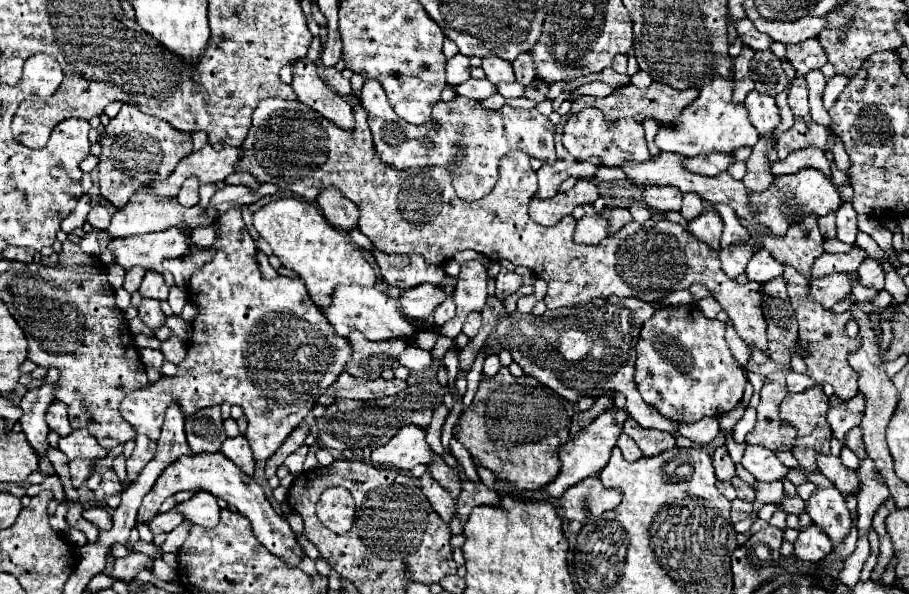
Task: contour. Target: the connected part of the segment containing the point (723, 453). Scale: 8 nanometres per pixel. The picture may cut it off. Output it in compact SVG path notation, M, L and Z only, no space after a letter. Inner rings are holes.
M717 446L713 452L715 476L721 480L731 480L735 476L735 464L727 452L727 446Z

